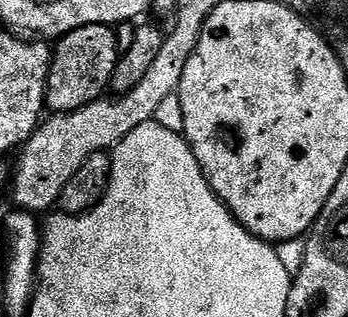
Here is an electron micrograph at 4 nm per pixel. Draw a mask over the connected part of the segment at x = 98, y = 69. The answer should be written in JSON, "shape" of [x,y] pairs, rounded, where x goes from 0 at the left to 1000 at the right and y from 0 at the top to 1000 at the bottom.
{"shape":[[[259,76],[233,95],[210,95],[155,142],[132,322],[132,338],[149,356],[216,353],[287,312],[310,287],[330,199],[348,174],[348,136],[330,117],[330,101],[328,85],[305,76]]]}

